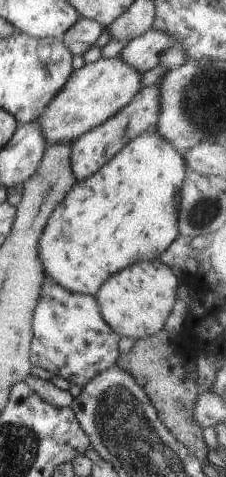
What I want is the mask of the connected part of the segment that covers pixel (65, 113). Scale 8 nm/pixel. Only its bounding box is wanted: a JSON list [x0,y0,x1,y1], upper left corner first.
[37,57,143,146]

